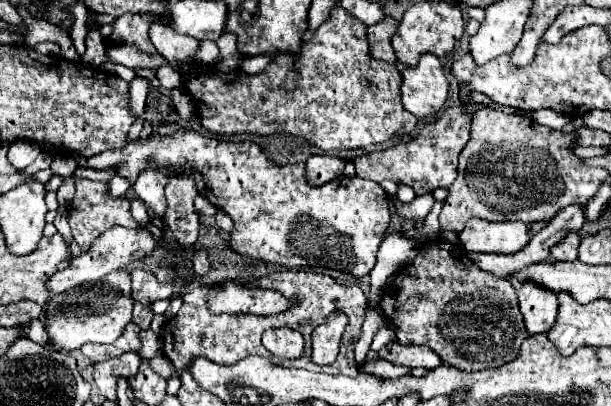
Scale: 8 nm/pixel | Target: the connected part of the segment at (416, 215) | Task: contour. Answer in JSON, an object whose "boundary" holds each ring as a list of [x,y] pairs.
{"boundary":[[[432,193],[428,195],[422,195],[422,197],[416,197],[410,205],[404,205],[400,201],[396,201],[396,207],[398,207],[398,213],[404,217],[404,219],[412,219],[412,221],[424,221],[426,215],[430,213],[432,205],[436,203],[436,199],[432,197]]]}

